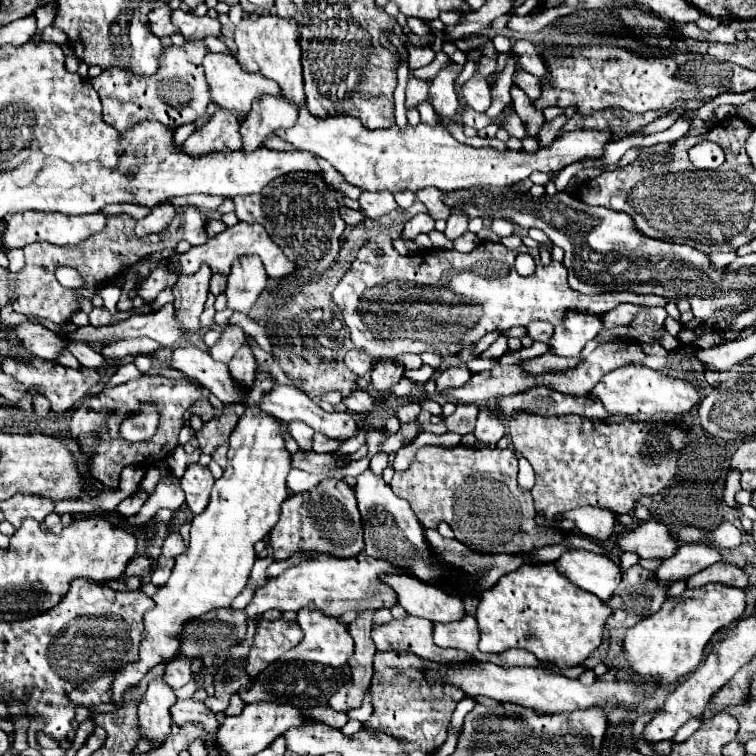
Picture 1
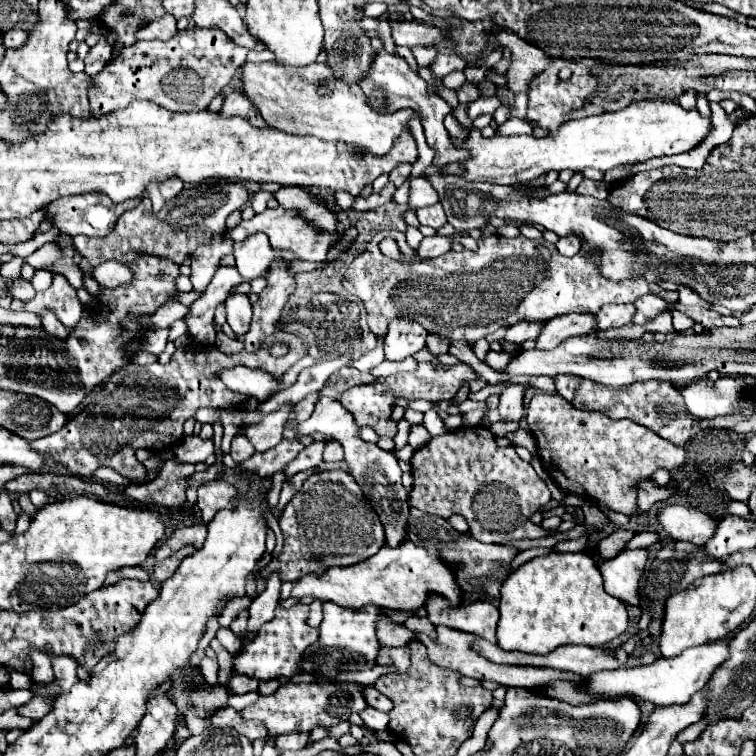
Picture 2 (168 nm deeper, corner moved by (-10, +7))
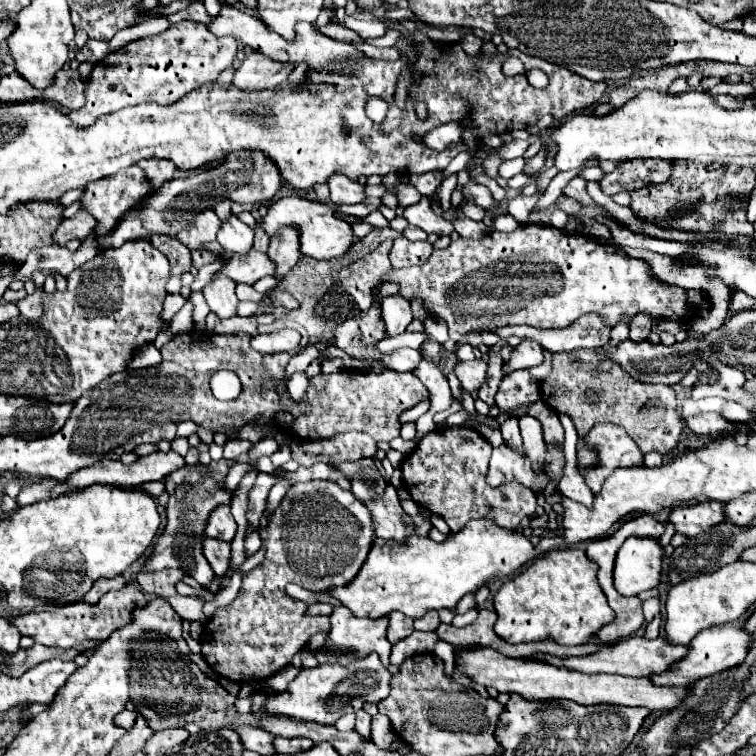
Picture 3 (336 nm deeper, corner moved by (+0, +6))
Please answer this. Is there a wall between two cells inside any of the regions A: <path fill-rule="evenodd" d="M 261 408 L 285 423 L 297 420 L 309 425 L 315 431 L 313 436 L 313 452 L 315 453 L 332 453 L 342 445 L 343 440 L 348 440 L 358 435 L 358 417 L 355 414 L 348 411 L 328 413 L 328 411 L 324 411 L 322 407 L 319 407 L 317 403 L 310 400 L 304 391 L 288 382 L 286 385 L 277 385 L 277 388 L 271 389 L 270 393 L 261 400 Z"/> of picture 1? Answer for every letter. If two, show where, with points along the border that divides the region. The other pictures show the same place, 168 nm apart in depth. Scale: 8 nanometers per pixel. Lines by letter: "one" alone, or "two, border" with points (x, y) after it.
A: two, border (315, 432), (319, 431), (323, 435), (343, 439)

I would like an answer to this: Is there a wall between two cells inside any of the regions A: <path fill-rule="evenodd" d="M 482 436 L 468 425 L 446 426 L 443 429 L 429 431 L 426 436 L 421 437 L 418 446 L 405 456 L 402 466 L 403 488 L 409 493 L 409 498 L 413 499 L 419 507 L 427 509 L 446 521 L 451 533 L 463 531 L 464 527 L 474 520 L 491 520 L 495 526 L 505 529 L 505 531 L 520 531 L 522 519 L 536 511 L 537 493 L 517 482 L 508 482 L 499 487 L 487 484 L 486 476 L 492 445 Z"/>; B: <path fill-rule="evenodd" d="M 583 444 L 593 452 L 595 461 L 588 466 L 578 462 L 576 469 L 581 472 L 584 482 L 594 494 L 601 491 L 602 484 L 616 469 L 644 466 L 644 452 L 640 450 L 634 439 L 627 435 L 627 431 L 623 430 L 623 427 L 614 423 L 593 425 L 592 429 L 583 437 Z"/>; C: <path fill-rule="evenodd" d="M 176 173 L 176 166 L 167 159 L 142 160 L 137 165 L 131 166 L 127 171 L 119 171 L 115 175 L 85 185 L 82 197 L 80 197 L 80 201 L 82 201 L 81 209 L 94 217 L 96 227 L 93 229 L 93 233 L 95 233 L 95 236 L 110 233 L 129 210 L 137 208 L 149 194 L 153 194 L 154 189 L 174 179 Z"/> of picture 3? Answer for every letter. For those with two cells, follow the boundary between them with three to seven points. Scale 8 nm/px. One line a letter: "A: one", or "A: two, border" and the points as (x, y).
A: one
B: one
C: two, border (137, 165), (145, 177), (153, 189)

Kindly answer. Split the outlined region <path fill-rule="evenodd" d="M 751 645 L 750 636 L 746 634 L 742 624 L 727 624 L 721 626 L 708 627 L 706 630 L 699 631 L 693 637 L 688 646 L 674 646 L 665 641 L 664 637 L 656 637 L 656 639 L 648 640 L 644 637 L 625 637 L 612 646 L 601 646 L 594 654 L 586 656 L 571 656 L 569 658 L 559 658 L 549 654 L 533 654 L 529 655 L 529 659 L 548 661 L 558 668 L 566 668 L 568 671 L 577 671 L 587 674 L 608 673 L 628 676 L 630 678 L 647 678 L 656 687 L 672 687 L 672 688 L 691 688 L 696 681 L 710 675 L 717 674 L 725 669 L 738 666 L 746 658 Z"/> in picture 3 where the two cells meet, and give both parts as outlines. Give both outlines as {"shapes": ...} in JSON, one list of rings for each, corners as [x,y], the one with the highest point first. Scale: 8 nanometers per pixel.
{"shapes":[[[[740,623],[708,627],[693,637],[685,657],[675,661],[668,670],[647,676],[647,680],[656,687],[691,688],[699,679],[738,666],[746,658],[749,645],[750,636]]],[[[625,637],[612,646],[601,646],[594,654],[586,656],[571,656],[559,658],[549,654],[529,655],[529,659],[548,661],[558,668],[566,668],[568,671],[577,671],[587,674],[608,673],[628,676],[630,678],[647,678],[654,673],[661,673],[668,670],[675,661],[686,656],[687,646],[674,646],[665,641],[664,637],[648,640],[644,637]]]]}

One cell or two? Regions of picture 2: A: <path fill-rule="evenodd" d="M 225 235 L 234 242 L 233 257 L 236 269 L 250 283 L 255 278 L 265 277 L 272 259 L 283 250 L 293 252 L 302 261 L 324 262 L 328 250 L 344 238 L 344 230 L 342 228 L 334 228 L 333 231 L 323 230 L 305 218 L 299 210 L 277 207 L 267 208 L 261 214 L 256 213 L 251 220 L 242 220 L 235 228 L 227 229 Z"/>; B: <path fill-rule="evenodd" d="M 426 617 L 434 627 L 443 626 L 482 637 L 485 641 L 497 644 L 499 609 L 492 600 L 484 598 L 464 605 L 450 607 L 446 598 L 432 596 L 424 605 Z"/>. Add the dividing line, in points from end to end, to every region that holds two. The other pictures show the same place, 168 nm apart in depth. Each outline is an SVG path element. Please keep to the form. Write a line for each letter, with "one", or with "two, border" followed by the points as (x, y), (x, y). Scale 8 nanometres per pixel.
A: two, border (234, 243), (252, 233), (261, 231), (267, 236), (271, 248), (276, 253)
B: one

